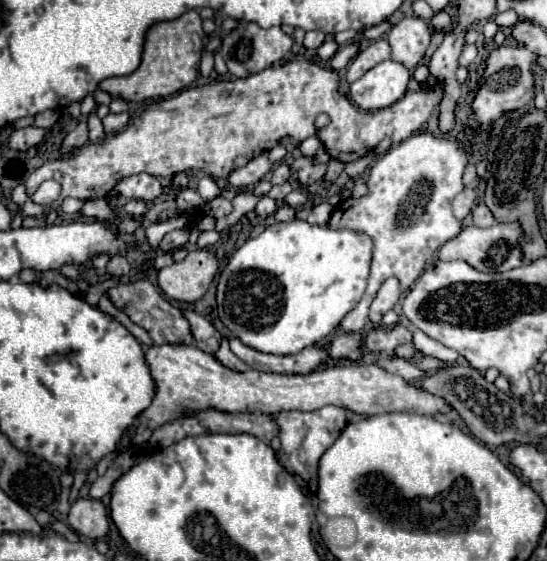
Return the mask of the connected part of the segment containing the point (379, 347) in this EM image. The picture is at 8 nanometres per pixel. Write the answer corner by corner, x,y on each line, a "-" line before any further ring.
376,327
372,333
366,335
364,339
364,349
366,353
376,353
384,355
388,359
394,357
394,349
402,343
412,343
412,331
406,327
392,327
392,329
382,329

